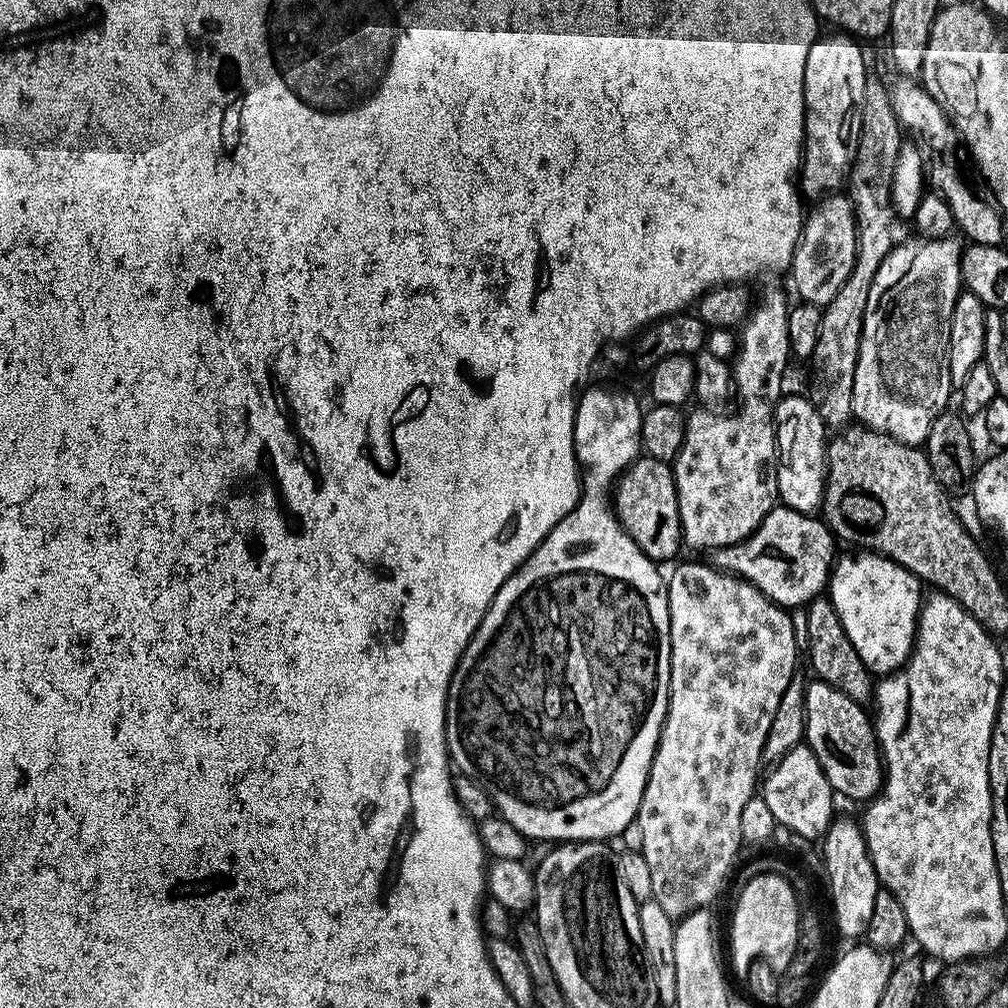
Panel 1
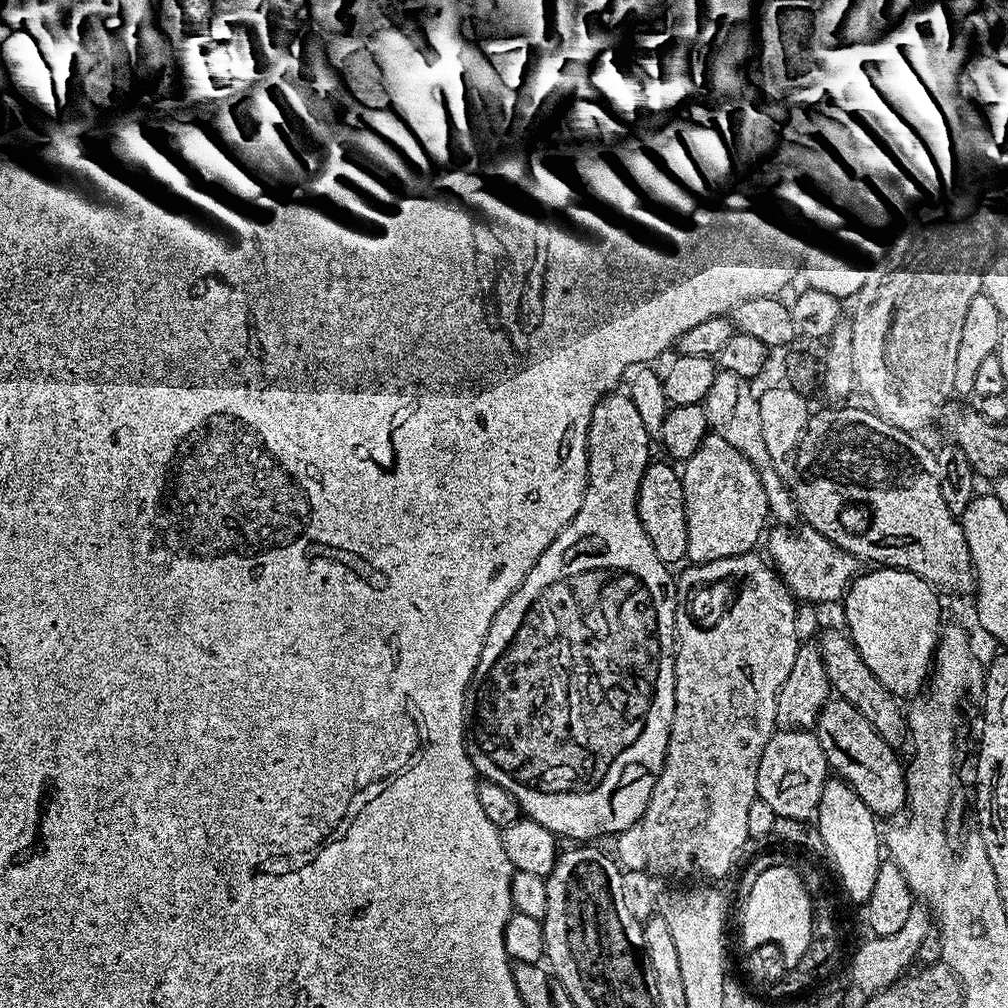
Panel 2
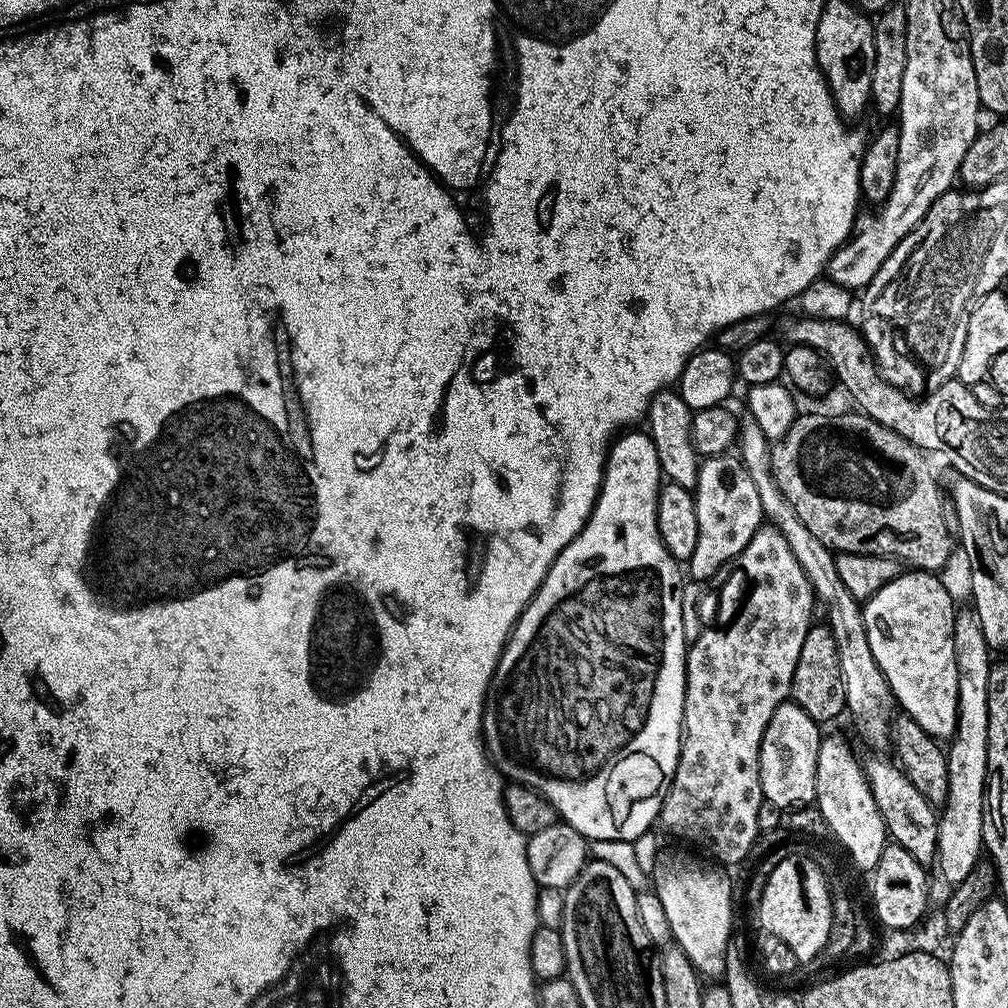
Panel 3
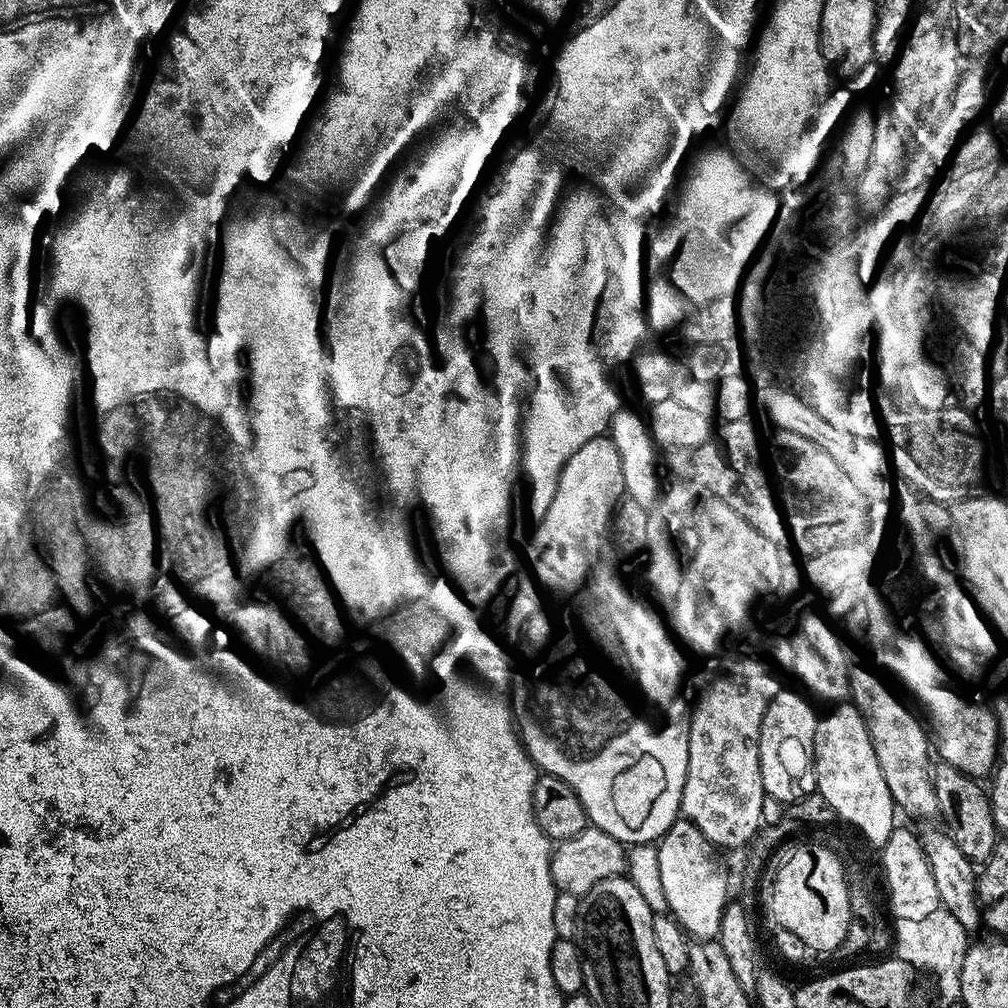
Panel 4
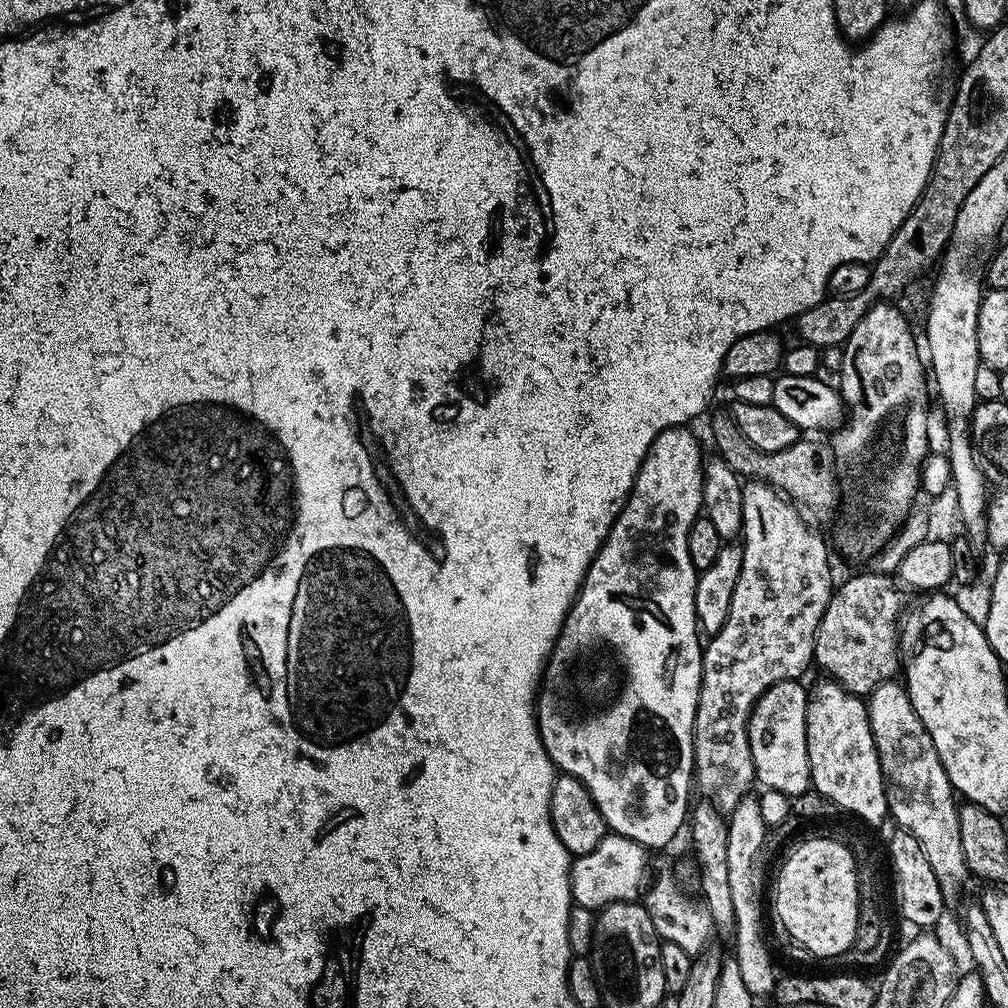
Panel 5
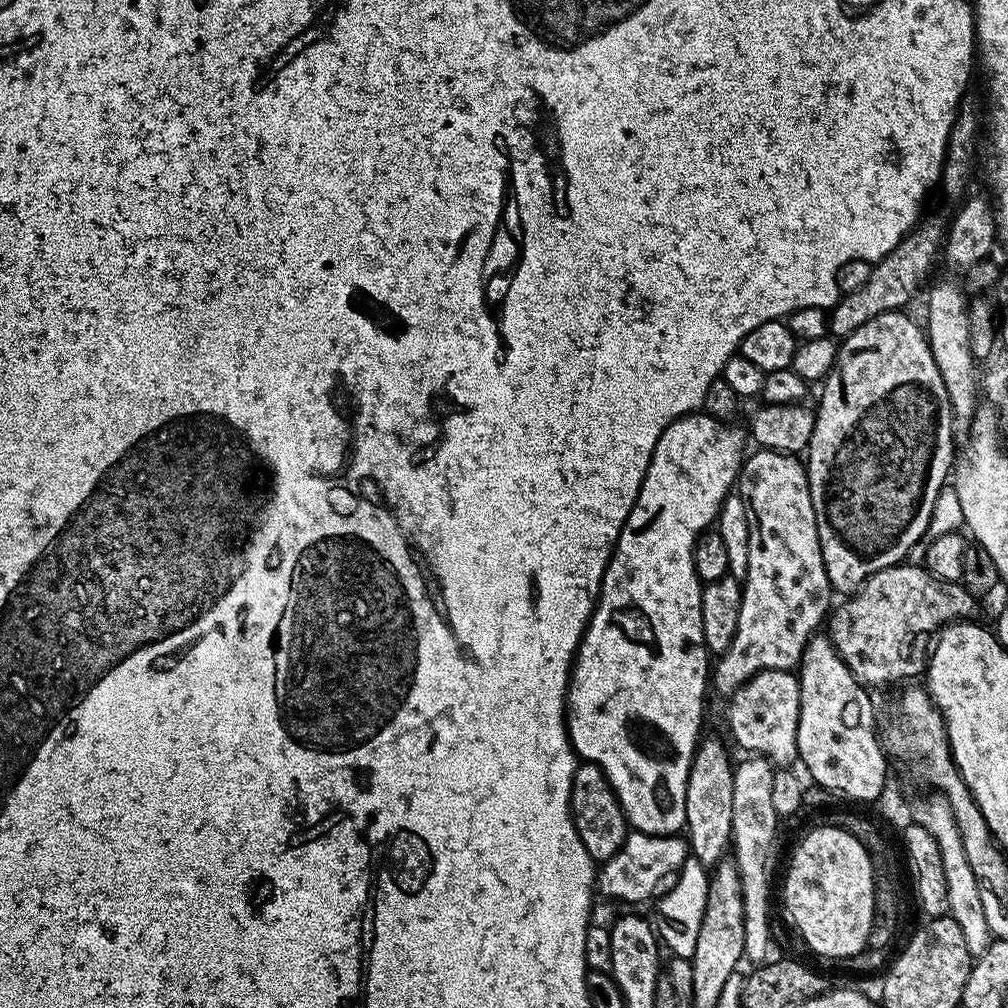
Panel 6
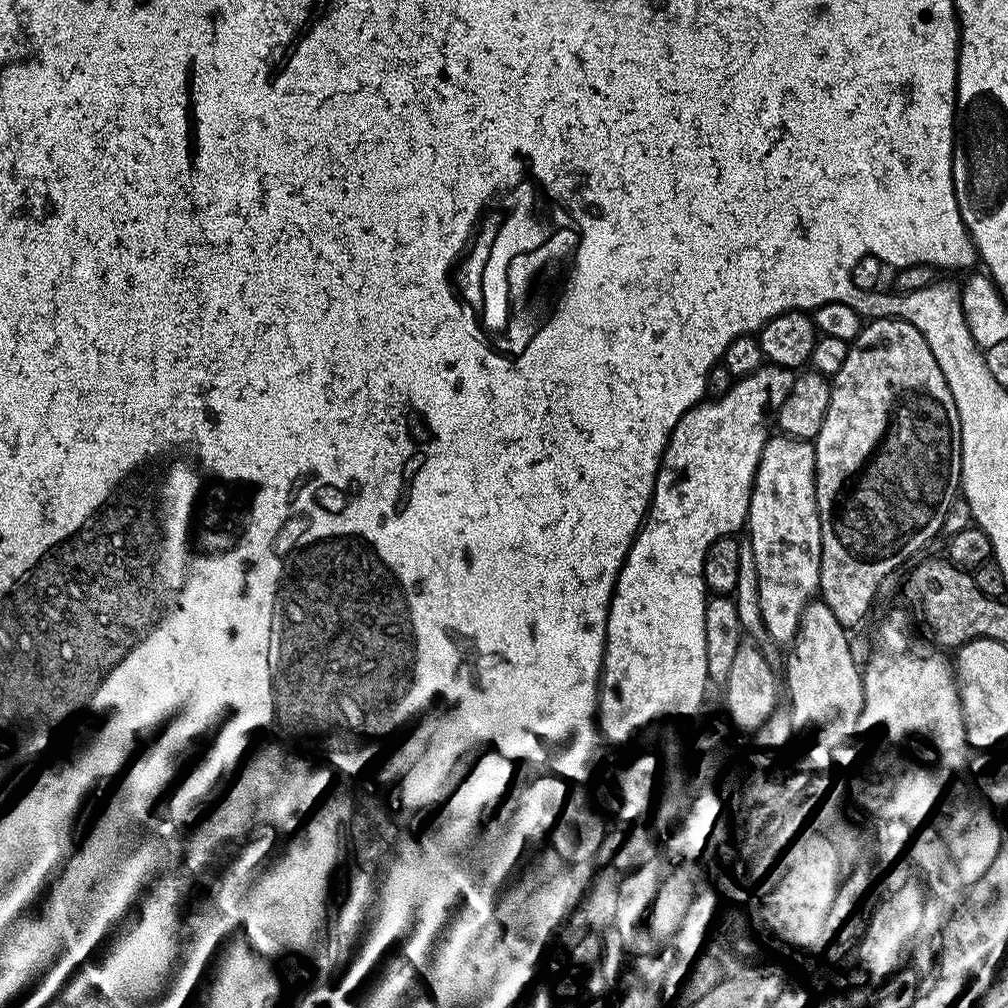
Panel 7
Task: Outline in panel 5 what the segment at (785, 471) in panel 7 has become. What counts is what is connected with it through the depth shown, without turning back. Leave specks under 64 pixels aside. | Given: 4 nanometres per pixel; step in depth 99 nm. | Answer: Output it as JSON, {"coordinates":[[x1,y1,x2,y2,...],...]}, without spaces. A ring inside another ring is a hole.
{"coordinates":[[748,480,743,485,742,574,738,574,738,586,734,586,734,599,730,601,726,626,722,626,720,633,711,637,703,649,704,673,692,731,695,787,698,792,700,788,699,795,709,800,722,814,734,811,738,802,753,791,756,771,750,754,748,720,758,698,778,682,800,680,808,664,810,668,814,660,812,651,818,622,822,622,822,614,834,591,828,548,823,538,800,517,799,511,801,509,793,501,763,480]]}

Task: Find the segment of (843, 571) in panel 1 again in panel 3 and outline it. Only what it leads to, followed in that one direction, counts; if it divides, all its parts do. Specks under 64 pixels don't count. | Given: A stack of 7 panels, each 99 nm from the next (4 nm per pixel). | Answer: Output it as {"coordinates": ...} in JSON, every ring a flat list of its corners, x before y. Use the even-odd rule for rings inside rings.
{"coordinates":[[904,570,899,576,881,586,869,600,863,601,866,638,870,638,870,650,874,650,874,662,882,670,890,686,895,703,926,734,937,738,951,738,956,730,959,710,958,666,955,664,954,626,958,604,946,592,939,575,923,570]]}

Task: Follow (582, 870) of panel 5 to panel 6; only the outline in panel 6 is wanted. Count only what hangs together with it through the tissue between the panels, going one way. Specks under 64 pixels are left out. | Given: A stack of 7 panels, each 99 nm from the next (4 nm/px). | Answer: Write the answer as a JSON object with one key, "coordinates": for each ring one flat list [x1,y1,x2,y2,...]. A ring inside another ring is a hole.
{"coordinates":[[629,831,624,844,597,871,597,893,608,898,616,898,624,902,644,902,659,886,662,879,675,875,690,849,687,839,681,835,650,836,644,832]]}

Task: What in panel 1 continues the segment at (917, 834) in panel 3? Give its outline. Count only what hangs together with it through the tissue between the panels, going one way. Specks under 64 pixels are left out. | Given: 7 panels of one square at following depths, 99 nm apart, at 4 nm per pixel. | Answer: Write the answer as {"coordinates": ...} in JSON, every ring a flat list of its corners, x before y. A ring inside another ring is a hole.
{"coordinates":[[813,679,804,690,804,705,806,706,806,726,804,740,810,750,818,758,826,778,830,782,833,793,867,802,878,793,884,782,884,762,879,744,876,743,876,730,873,721,864,713,865,709,846,694,834,690,825,680]]}

